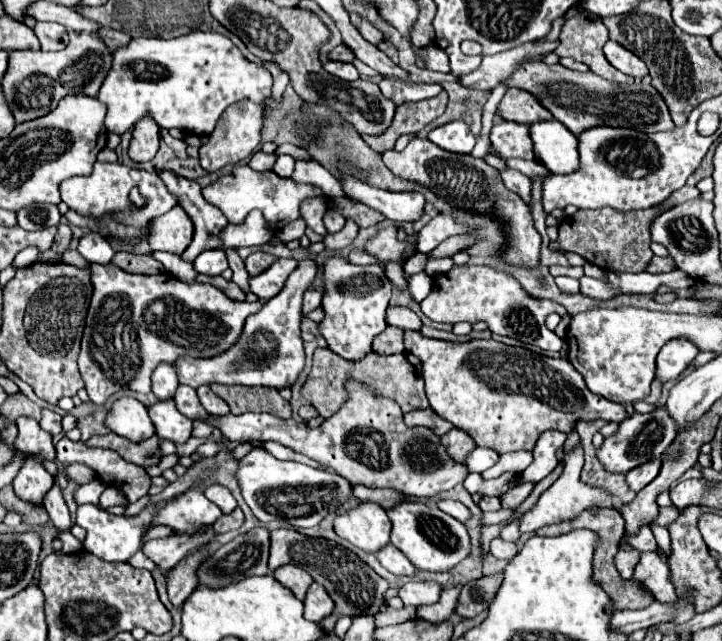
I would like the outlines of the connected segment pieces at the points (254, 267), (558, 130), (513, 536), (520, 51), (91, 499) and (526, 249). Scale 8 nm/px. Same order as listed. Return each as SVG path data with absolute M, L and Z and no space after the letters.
M255 252L245 260L245 268L249 272L249 276L257 276L261 272L265 272L277 258L267 254L267 252Z
M559 120L531 124L535 156L553 174L571 174L579 168L579 140Z
M513 518L511 522L507 522L507 524L501 528L501 538L507 540L507 542L515 542L515 540L521 536L519 524L521 524L521 518Z
M533 40L519 44L511 50L499 52L495 56L485 56L483 64L471 72L469 76L461 78L461 84L473 86L479 90L493 90L499 82L503 82L511 72L515 72L521 64L525 64L529 58L553 52L559 46L559 42L549 42L549 40Z
M95 478L93 482L89 482L85 486L79 486L75 490L75 502L77 504L97 504L103 490L105 490L105 484L101 484L101 480Z
M415 138L407 144L405 150L385 150L383 154L385 166L401 180L417 182L431 192L435 192L439 198L447 200L451 206L471 212L471 214L483 214L491 216L493 220L501 222L501 230L505 236L505 242L501 246L499 258L515 268L537 268L541 258L541 234L535 230L533 216L529 206L519 200L519 196L503 186L501 174L489 166L483 158L473 158L471 154L451 154L443 148L437 148L431 140Z

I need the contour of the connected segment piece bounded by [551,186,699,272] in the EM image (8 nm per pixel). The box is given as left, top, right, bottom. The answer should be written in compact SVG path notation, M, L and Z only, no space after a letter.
M683 186L675 190L663 204L657 204L653 208L637 210L637 212L613 212L611 208L601 210L579 210L577 214L565 218L559 226L559 240L551 246L559 252L577 252L587 262L609 270L609 272L645 272L651 258L651 224L659 216L661 210L673 208L677 204L689 202L699 196L697 188Z

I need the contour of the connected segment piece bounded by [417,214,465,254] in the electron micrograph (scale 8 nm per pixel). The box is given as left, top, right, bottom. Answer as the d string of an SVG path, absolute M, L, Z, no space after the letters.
M439 214L435 216L427 226L421 228L419 232L419 246L417 250L419 252L431 252L439 242L443 242L445 238L449 236L455 236L455 234L463 234L465 232L465 226L457 224L453 218L445 216L445 214Z

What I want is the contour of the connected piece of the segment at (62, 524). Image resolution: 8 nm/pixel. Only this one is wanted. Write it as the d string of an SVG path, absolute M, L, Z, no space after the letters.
M53 486L49 490L49 494L43 500L43 506L45 506L51 522L55 524L55 528L59 528L59 530L71 530L71 526L73 526L71 514L69 514L65 502L63 502L63 496L61 496L59 486Z

